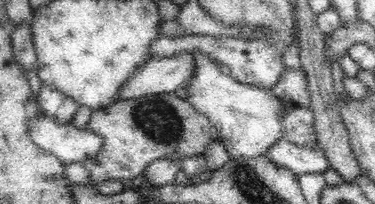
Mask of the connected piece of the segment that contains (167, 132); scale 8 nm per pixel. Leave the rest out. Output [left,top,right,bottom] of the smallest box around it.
[80,93,214,184]

